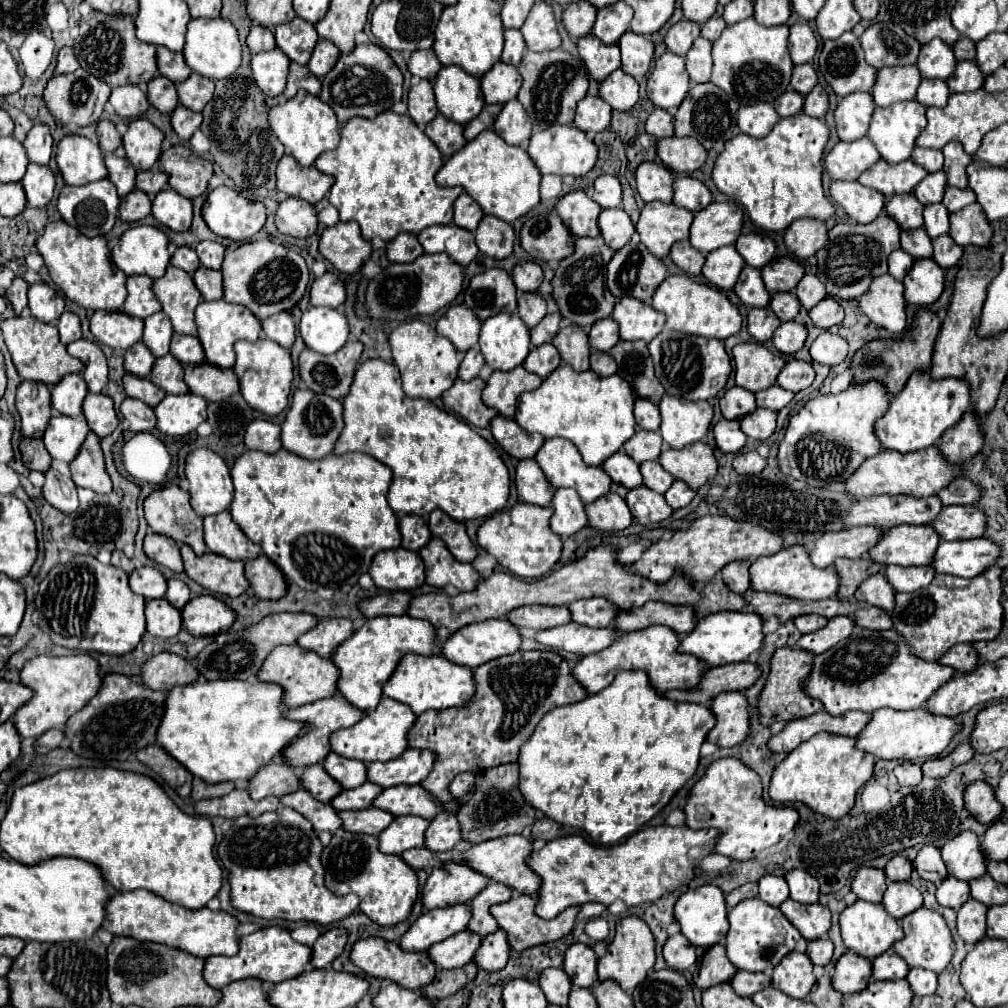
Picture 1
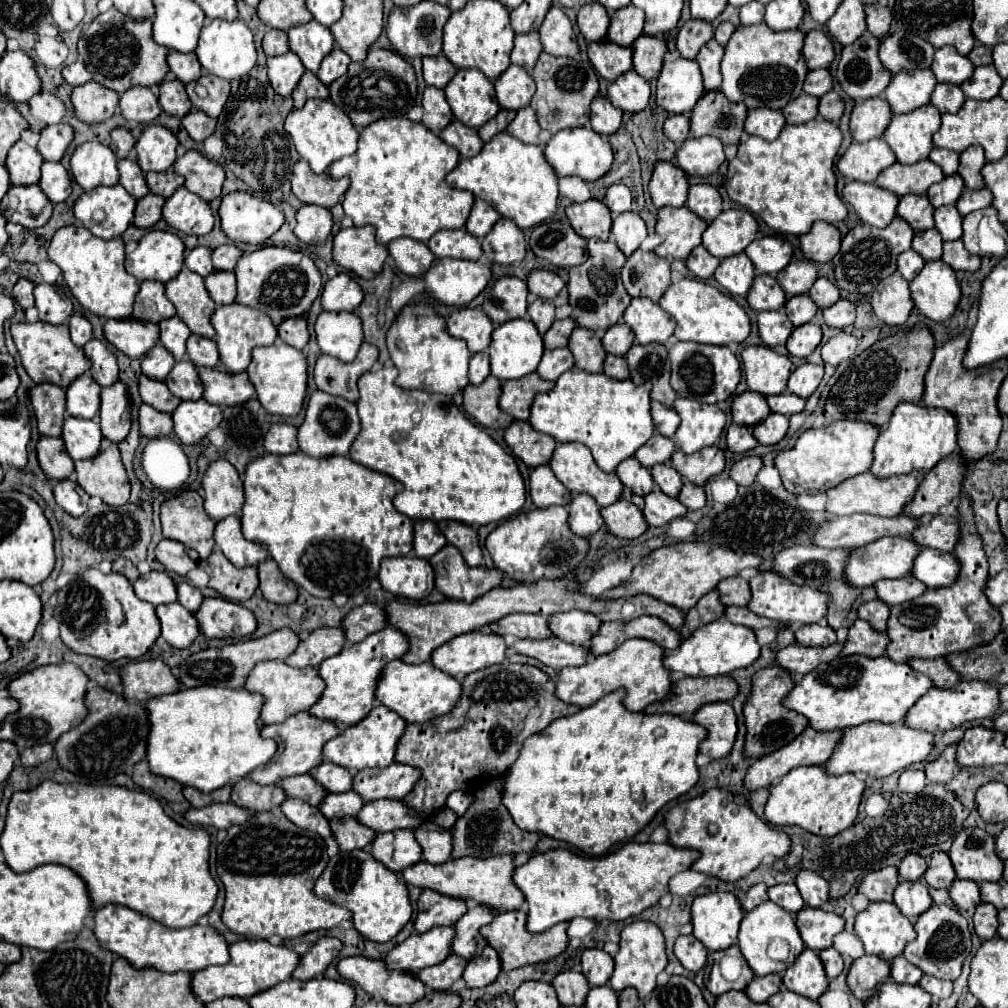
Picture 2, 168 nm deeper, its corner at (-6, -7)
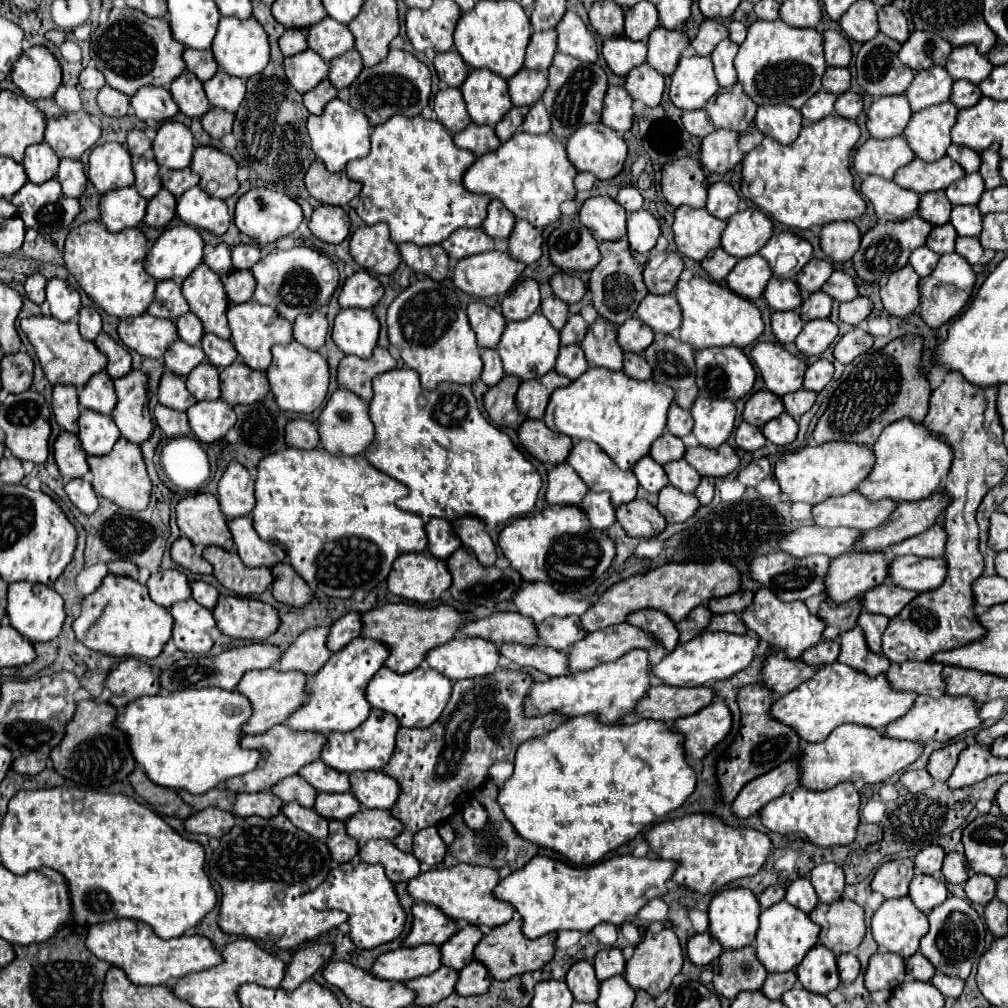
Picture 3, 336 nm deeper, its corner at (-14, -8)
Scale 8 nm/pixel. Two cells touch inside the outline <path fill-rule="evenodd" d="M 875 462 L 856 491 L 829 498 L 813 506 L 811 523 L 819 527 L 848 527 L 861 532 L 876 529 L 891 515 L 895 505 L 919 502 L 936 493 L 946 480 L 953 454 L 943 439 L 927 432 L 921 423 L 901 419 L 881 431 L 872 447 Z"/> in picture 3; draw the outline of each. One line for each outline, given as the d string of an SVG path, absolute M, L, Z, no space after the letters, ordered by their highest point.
M901 419L881 431L872 447L875 462L867 477L856 488L858 494L868 502L888 500L893 505L919 502L936 493L946 480L953 454L943 439L927 432L921 423Z
M851 491L813 506L811 523L819 527L848 527L865 532L884 523L894 508L888 500L868 502L863 495Z

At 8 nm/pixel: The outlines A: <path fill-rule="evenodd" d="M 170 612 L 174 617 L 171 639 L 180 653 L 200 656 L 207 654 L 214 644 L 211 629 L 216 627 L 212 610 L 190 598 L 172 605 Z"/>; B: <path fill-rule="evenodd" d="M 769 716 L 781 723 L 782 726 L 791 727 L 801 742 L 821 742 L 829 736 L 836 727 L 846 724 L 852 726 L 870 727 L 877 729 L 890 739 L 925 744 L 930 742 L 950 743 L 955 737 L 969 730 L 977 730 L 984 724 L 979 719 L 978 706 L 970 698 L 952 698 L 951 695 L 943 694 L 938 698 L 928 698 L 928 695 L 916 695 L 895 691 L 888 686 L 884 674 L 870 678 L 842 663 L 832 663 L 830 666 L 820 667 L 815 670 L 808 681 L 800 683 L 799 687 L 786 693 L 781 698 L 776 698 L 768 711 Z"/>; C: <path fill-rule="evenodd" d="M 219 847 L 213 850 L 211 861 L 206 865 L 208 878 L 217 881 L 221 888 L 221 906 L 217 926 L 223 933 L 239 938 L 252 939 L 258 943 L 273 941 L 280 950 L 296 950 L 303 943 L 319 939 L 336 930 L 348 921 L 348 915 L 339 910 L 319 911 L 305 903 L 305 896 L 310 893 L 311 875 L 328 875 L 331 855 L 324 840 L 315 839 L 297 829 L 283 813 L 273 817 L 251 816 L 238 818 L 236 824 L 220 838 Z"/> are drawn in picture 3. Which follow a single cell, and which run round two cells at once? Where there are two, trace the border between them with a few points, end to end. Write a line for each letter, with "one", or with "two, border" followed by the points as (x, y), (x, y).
A: one
B: two, border (918, 695), (911, 703), (910, 709), (900, 717), (889, 722), (882, 731)
C: one

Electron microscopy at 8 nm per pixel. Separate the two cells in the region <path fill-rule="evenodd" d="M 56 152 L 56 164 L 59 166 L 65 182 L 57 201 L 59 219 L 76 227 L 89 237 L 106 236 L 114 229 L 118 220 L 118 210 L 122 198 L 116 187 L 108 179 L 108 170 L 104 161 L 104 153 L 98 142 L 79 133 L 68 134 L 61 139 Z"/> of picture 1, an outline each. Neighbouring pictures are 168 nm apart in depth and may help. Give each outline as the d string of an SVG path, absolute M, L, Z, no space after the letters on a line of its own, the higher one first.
M76 132L65 135L55 146L56 164L66 185L81 186L108 178L104 153L97 141Z
M106 178L81 186L65 185L59 193L56 208L60 213L59 219L76 227L78 231L89 237L98 237L106 236L114 229L120 203L122 198L118 195L116 187Z

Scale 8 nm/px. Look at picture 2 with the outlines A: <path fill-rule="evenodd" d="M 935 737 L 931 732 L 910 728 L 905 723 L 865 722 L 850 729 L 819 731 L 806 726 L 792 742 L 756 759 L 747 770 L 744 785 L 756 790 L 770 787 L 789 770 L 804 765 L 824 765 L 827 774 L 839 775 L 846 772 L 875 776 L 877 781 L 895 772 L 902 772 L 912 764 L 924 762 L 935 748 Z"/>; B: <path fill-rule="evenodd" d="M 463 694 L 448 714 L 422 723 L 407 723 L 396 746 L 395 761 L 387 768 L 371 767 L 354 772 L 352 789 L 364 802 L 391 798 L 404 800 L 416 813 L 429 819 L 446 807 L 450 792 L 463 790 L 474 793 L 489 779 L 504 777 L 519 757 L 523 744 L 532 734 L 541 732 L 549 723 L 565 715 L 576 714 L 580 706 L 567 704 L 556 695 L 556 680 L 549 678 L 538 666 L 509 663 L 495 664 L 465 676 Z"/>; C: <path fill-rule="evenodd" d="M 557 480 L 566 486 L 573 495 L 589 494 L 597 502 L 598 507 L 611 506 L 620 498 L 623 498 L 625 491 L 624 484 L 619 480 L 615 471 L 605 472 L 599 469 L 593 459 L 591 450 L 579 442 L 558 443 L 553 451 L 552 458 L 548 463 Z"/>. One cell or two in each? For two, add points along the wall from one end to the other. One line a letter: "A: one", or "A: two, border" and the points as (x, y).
A: two, border (843, 730), (841, 741), (824, 764)
B: two, border (394, 762), (399, 761), (415, 766), (421, 773), (413, 787), (404, 796), (404, 799)
C: one

